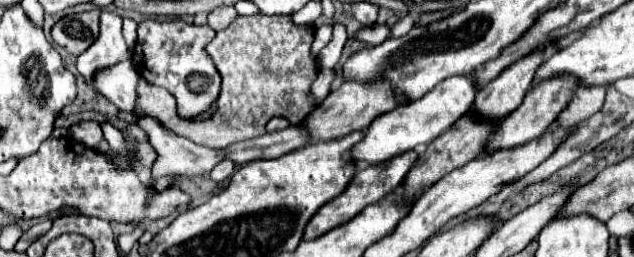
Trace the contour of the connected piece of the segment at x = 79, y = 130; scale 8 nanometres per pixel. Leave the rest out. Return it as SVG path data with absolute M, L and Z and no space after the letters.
M82 121L82 123L76 123L76 125L68 127L68 133L70 133L72 139L84 143L86 147L98 145L100 137L104 137L104 135L102 135L102 129L100 129L100 125L98 125L96 121Z

